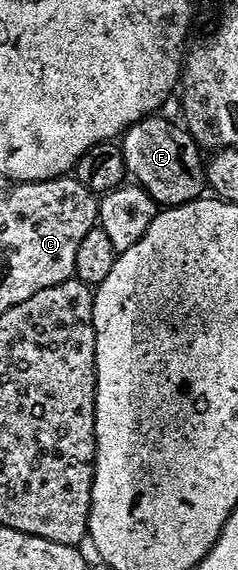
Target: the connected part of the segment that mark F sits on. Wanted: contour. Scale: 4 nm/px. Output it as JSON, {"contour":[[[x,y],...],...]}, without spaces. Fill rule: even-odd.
{"contour":[[[159,116],[142,117],[123,132],[123,161],[134,184],[140,185],[154,199],[156,206],[184,205],[204,192],[205,161],[199,158],[200,146],[195,144],[182,124],[174,125]]]}

